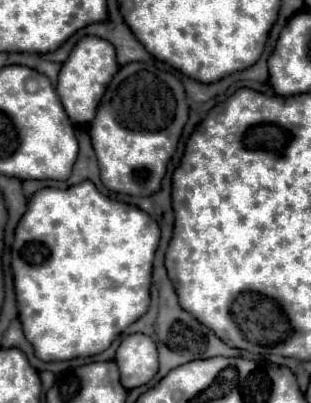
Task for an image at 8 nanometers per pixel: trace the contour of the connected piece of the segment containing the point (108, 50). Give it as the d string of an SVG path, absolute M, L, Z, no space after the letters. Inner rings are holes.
M87 35L73 47L73 51L69 53L67 61L63 63L63 67L59 71L59 81L57 81L57 95L61 99L65 113L69 115L69 119L73 123L77 123L77 125L91 123L91 119L95 117L97 103L103 97L105 87L109 85L109 81L117 73L117 69L119 67L115 61L115 49L109 41Z

